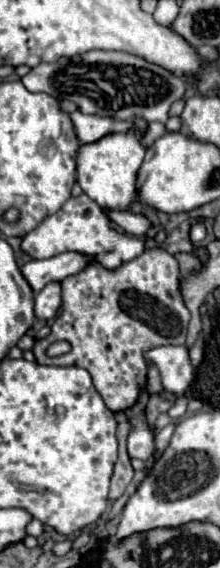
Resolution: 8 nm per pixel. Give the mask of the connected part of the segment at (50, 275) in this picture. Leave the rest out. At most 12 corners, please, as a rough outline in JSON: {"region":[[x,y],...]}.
{"region":[[77,252],[31,260],[21,272],[33,292],[81,272]]}

